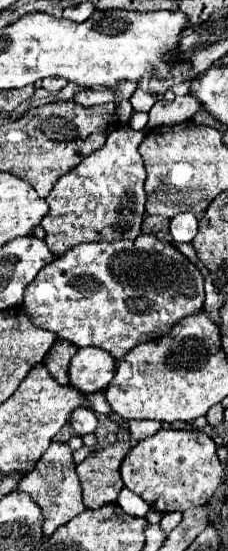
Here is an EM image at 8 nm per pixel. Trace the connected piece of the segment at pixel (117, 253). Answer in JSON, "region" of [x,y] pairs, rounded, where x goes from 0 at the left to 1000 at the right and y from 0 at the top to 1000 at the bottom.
{"region":[[[610,426],[583,437],[355,441],[276,466],[250,466],[118,517],[101,561],[162,593],[232,601],[338,630],[443,630],[504,652],[531,652],[592,626],[697,604],[732,604],[803,575],[873,568],[890,550],[899,528],[882,492],[759,441],[706,437],[689,426]]]}

